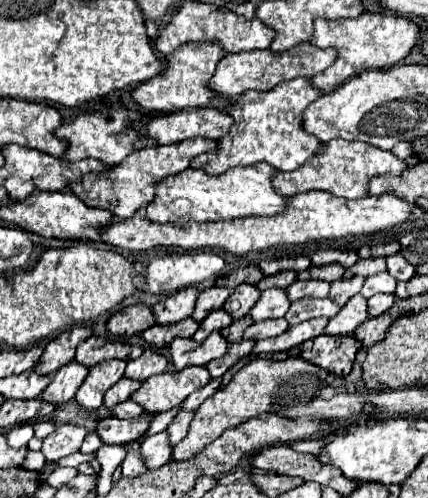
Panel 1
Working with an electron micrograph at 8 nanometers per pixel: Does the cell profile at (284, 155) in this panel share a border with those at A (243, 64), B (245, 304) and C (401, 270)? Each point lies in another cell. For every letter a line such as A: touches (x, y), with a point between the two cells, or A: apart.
A: touches (273, 87)
B: apart
C: apart

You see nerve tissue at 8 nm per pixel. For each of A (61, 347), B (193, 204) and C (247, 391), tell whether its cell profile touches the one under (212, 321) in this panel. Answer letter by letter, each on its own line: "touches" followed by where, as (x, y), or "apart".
A: apart
B: apart
C: apart

